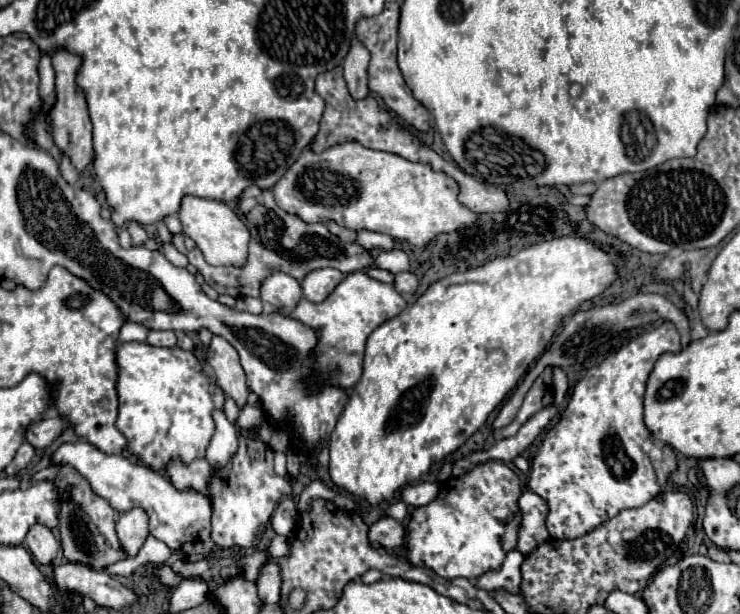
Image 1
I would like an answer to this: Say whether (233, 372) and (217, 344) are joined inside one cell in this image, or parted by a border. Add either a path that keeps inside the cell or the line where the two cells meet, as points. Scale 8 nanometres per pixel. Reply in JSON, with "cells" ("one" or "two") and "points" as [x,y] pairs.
{"cells":"one","points":[[225,360]]}

